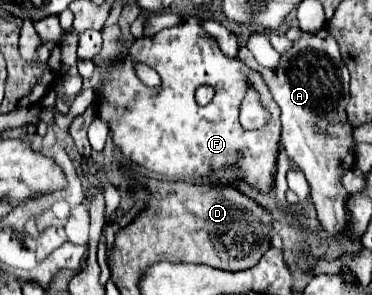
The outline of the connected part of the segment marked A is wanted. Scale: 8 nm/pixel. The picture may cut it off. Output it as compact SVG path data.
M327 30L303 34L303 38L281 56L281 64L275 70L259 66L247 48L239 48L239 60L263 74L263 82L267 82L273 100L281 108L281 142L285 144L291 162L303 170L309 182L321 228L329 236L341 236L349 224L349 192L343 188L341 176L353 168L355 142L351 136L353 126L347 122L345 114L349 102L349 70L343 64L335 38Z

